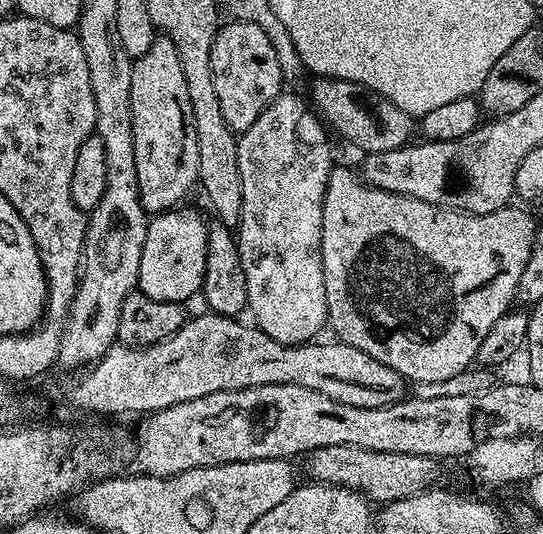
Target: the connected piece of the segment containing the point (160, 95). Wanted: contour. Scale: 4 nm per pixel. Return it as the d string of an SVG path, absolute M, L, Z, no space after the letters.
M156 37L149 53L132 62L133 89L133 161L137 163L139 200L148 213L170 211L199 182L197 165L197 129L193 108L189 106L189 89L185 89L185 73L181 73L181 57L173 49L173 41Z

